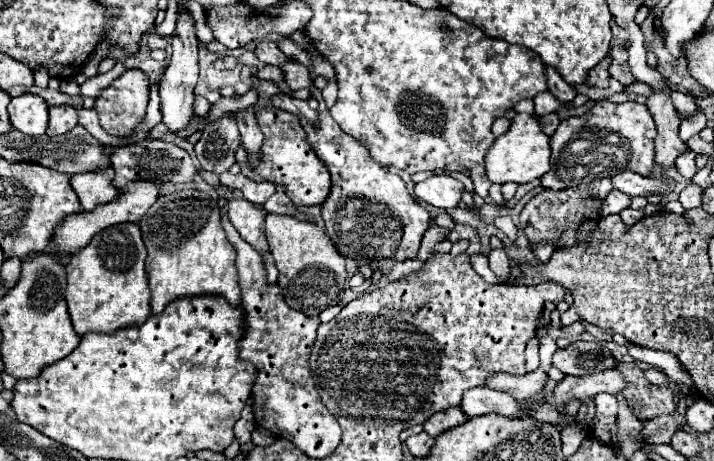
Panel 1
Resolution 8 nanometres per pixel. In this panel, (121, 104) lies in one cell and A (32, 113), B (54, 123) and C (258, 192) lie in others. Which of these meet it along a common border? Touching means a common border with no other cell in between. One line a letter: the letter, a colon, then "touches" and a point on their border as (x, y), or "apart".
A: apart
B: apart
C: apart

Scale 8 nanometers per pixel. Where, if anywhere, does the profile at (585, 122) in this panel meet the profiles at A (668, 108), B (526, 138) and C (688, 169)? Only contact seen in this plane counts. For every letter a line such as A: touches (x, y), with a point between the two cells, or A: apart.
A: touches (656, 130)
B: touches (549, 157)
C: apart

